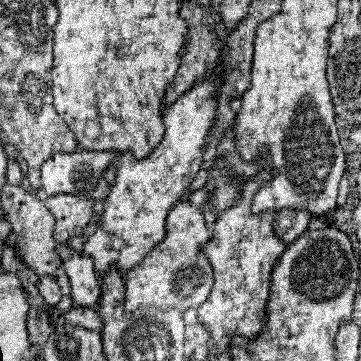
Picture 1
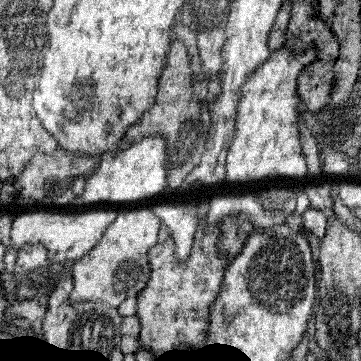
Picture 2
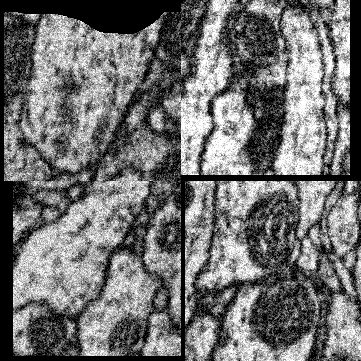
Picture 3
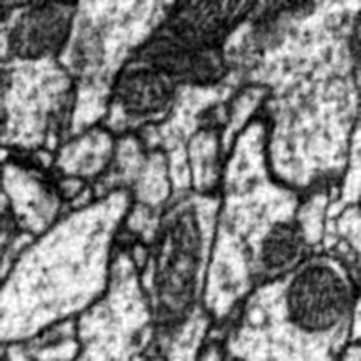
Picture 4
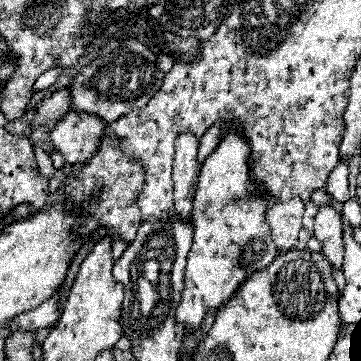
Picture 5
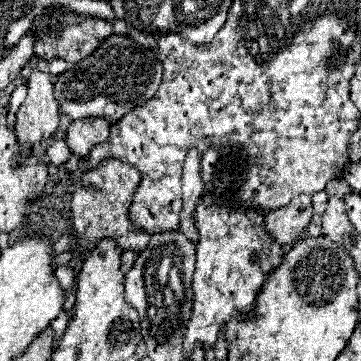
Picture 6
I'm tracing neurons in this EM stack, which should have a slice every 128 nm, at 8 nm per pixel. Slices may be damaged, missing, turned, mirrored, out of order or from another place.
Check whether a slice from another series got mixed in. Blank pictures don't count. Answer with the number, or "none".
none

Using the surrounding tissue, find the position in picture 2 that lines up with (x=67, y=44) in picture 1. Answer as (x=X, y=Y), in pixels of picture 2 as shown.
(x=54, y=51)

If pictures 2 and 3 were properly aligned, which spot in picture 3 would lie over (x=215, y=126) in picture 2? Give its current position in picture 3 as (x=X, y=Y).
(x=186, y=126)

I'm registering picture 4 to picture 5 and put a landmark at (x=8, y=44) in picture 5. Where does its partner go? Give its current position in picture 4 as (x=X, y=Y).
(x=13, y=67)

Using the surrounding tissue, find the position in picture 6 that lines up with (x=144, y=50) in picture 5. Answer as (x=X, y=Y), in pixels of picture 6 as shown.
(x=149, y=48)

